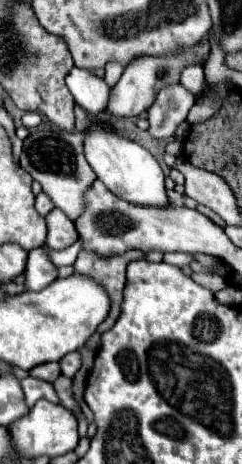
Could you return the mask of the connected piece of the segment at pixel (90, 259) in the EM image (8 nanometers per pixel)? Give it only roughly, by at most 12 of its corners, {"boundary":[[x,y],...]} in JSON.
{"boundary":[[82,250],[74,264],[100,282],[112,308],[98,326],[110,330],[122,312],[126,266],[146,254],[128,250],[124,256],[100,256]]}

